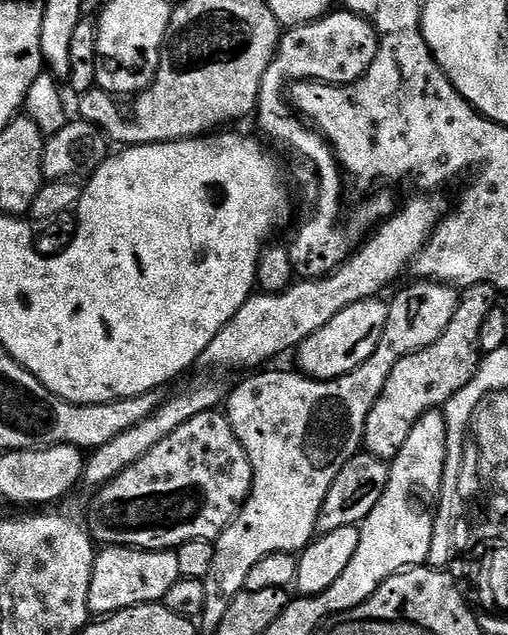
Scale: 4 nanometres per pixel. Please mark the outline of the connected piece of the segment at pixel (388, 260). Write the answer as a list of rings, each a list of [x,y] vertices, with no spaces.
[[[418,192],[415,195],[415,198],[407,200],[403,210],[401,207],[397,212],[391,214],[359,245],[349,260],[336,267],[328,276],[303,278],[295,281],[287,290],[279,294],[258,292],[251,296],[240,308],[240,312],[236,312],[236,316],[232,316],[232,320],[228,320],[228,324],[224,324],[224,328],[220,328],[216,340],[212,340],[212,344],[208,344],[208,348],[204,348],[200,359],[201,365],[211,366],[214,369],[211,371],[214,372],[222,372],[218,370],[253,371],[266,364],[261,364],[261,362],[266,362],[269,358],[278,358],[281,354],[288,353],[289,350],[290,353],[297,351],[298,345],[304,340],[308,340],[308,336],[320,332],[320,328],[324,328],[324,324],[328,324],[328,320],[332,320],[332,316],[340,316],[340,312],[344,312],[344,308],[369,298],[379,297],[383,293],[381,290],[388,289],[405,270],[407,273],[411,269],[415,256],[424,249],[427,240],[434,235],[435,228],[441,224],[448,213],[448,205],[446,206],[445,200],[441,198],[441,193]]]

